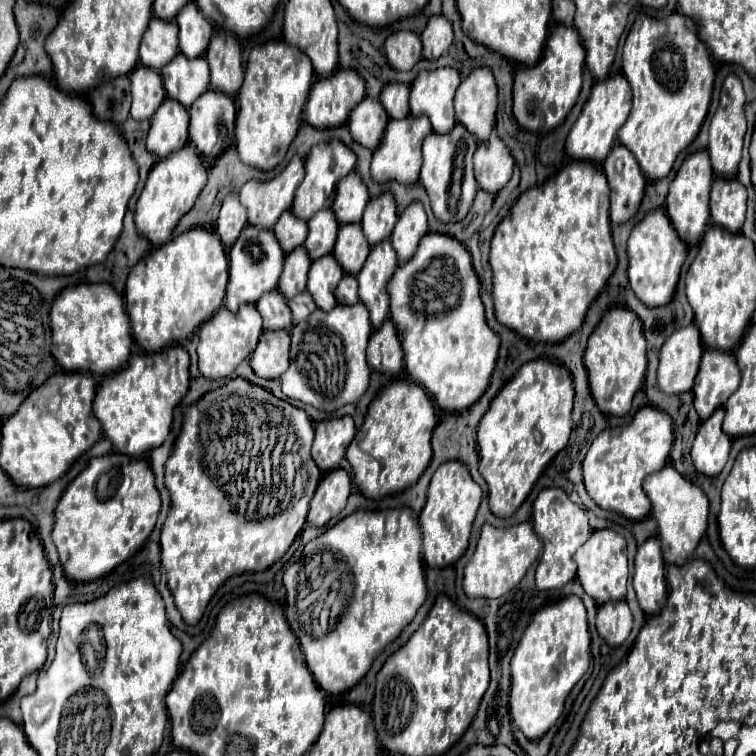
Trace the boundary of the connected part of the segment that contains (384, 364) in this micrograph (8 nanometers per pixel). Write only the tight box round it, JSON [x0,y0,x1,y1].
[366,318,402,374]

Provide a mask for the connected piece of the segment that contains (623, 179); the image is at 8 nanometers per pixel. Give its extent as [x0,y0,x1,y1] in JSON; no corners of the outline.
[604,146,646,224]

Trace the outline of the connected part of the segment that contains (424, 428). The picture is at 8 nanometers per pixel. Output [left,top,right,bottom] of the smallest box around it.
[346,380,436,498]

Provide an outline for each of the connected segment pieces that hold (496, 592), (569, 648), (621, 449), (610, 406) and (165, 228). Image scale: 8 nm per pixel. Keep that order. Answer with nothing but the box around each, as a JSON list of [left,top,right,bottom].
[[464,522,542,598],[510,596,590,738],[582,406,672,520],[584,306,646,416],[136,144,208,246]]

